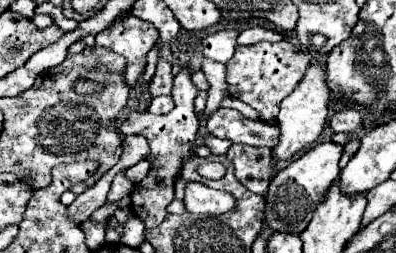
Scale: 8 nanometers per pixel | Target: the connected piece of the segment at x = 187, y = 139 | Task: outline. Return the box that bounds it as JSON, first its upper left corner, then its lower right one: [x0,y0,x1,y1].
[120,66,198,228]

